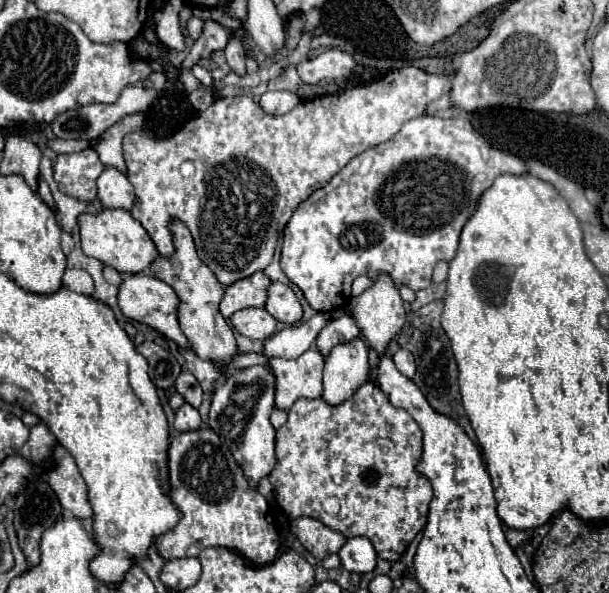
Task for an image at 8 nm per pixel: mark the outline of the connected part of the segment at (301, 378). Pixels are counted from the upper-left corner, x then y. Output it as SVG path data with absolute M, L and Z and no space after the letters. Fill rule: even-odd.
M309 348L295 360L269 358L275 376L275 404L289 410L297 398L319 398L323 394L321 374L325 358L317 348Z

